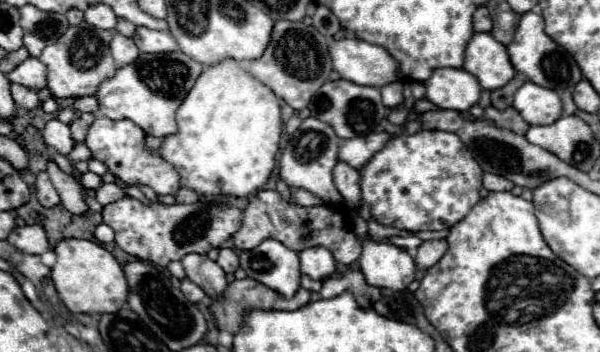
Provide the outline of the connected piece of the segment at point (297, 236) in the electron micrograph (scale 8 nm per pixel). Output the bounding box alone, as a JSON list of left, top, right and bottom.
[232,191,362,265]

